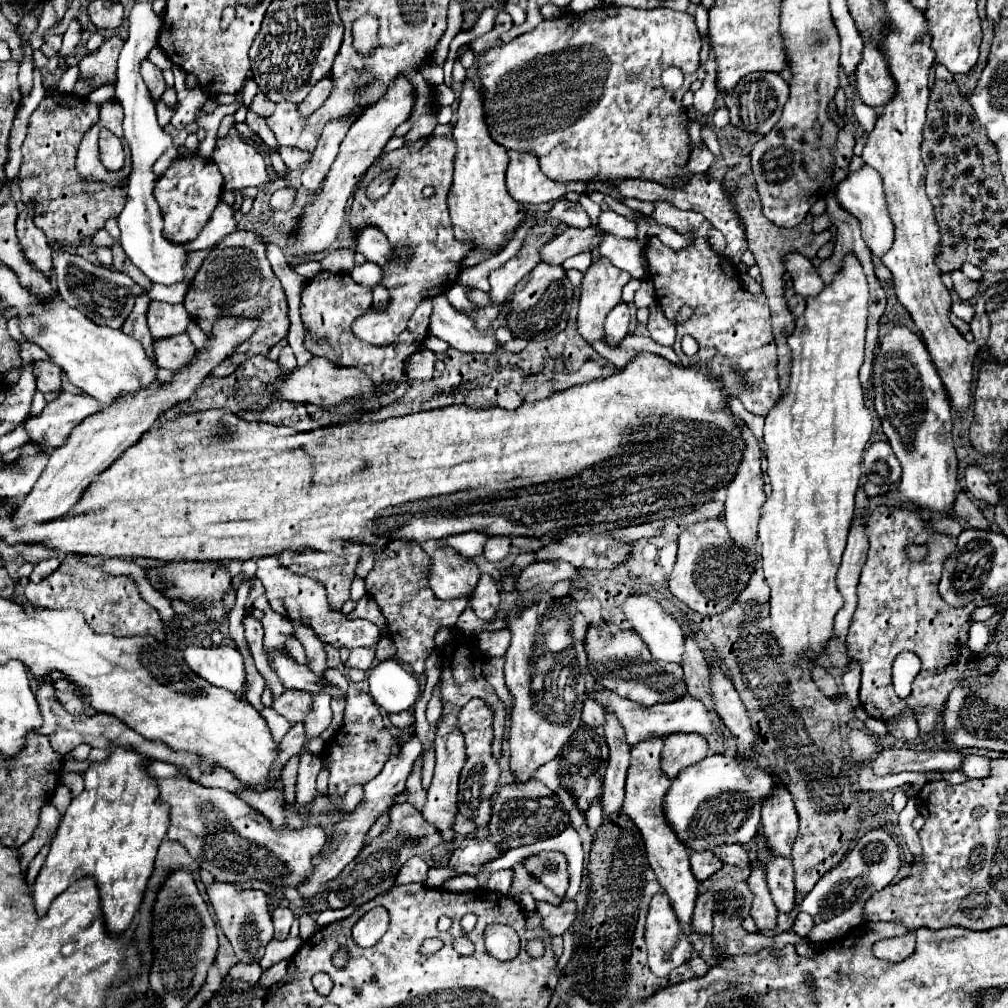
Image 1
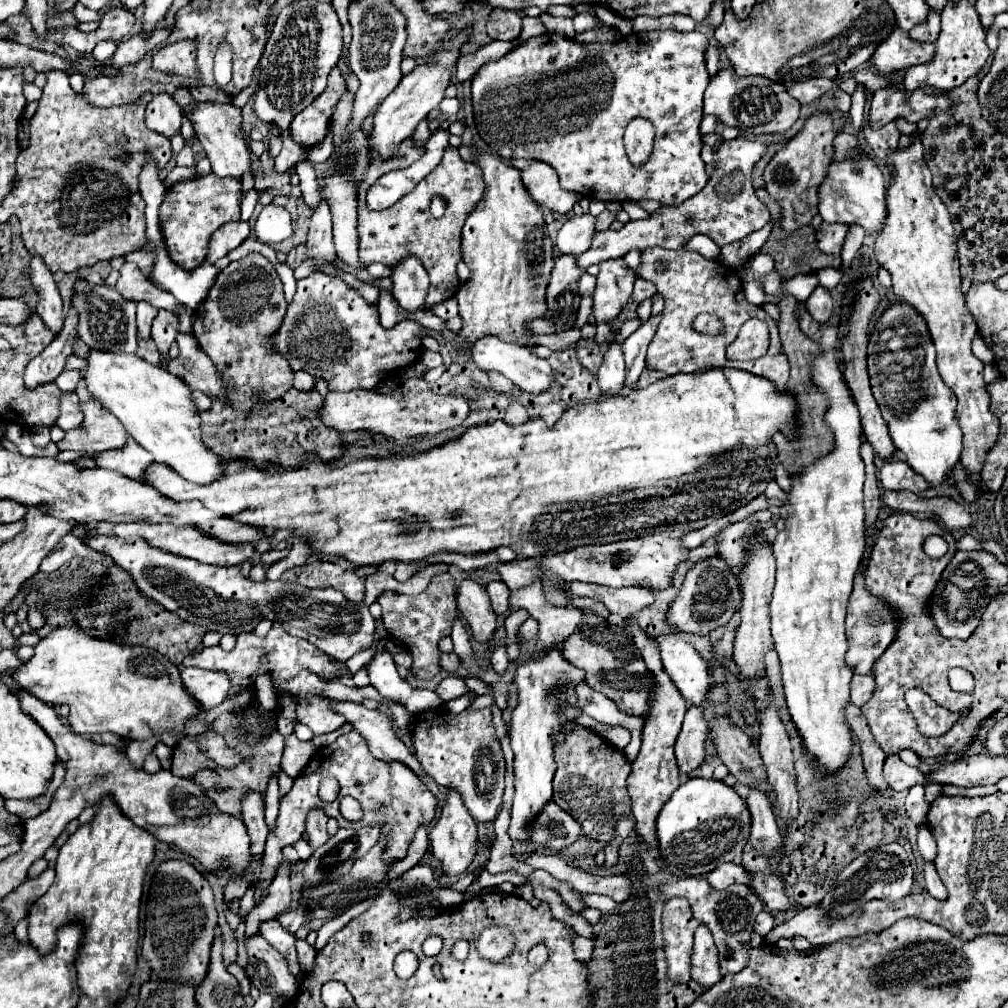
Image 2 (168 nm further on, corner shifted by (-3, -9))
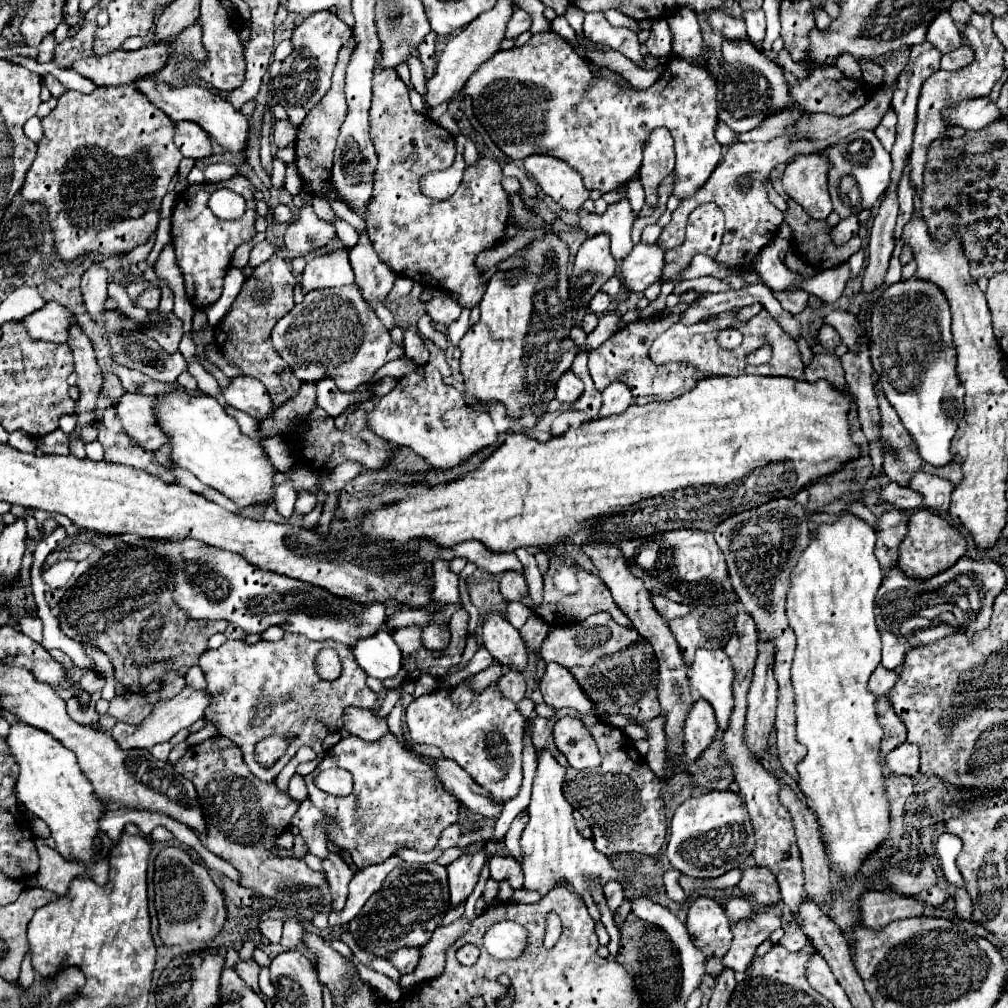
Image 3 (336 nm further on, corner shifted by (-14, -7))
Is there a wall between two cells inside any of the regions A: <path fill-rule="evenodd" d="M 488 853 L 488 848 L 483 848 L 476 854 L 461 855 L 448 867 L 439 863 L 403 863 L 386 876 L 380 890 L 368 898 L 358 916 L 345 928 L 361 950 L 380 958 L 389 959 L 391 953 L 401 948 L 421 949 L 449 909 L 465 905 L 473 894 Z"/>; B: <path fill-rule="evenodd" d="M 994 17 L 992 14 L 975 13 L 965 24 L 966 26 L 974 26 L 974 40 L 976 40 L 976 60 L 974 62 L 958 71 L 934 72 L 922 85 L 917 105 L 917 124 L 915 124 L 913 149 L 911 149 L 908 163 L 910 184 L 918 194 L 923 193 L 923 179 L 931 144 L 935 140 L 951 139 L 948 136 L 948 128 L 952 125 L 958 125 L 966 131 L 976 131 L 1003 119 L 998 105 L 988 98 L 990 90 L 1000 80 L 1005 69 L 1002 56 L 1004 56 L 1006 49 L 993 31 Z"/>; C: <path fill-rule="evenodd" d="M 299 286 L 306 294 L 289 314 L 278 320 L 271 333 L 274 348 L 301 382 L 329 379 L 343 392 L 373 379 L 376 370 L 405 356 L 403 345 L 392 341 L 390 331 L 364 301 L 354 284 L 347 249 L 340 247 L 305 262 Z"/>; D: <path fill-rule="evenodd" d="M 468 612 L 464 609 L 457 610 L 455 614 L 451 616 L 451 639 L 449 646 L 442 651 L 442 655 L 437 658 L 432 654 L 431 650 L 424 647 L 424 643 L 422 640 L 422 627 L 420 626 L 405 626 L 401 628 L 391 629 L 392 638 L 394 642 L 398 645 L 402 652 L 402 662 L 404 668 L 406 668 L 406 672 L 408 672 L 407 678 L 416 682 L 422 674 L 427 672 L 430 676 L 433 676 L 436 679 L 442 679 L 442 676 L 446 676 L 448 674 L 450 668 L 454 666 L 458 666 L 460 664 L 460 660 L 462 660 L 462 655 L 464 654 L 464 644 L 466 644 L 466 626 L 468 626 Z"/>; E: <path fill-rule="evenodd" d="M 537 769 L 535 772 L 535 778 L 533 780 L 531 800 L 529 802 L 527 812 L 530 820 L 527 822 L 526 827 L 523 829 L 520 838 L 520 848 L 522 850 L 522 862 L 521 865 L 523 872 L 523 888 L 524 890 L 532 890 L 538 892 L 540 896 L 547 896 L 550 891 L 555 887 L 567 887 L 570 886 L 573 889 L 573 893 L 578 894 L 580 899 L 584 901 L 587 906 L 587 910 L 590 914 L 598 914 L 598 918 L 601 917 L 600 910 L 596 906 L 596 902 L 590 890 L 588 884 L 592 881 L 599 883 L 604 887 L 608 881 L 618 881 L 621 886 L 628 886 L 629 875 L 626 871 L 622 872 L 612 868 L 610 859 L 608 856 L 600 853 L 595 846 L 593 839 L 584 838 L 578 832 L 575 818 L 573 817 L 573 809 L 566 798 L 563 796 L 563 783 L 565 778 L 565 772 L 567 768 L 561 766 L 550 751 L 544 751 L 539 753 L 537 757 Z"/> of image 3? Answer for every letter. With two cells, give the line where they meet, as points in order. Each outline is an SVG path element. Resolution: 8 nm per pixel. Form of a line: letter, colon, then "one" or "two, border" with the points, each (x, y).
A: two, border (447, 867), (446, 877), (449, 906), (451, 908)
B: two, border (987, 97), (964, 99), (953, 106), (948, 106), (942, 114), (952, 124)
C: two, border (353, 284), (313, 289), (306, 294)
D: one
E: one

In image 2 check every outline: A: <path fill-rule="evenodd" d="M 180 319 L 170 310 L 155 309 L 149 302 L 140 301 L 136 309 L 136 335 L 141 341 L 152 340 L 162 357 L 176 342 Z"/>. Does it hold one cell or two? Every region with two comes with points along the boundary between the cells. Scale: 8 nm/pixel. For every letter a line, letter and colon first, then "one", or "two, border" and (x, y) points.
A: two, border (159, 310), (151, 322), (150, 337), (152, 339)

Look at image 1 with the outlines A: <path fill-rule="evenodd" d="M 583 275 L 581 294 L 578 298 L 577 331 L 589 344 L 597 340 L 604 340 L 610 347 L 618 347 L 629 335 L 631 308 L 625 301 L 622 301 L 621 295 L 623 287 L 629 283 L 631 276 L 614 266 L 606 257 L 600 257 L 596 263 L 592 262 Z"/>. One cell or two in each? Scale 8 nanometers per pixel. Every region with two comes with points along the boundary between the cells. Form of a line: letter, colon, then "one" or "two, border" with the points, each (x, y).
A: two, border (622, 301), (605, 317), (603, 322), (603, 339)

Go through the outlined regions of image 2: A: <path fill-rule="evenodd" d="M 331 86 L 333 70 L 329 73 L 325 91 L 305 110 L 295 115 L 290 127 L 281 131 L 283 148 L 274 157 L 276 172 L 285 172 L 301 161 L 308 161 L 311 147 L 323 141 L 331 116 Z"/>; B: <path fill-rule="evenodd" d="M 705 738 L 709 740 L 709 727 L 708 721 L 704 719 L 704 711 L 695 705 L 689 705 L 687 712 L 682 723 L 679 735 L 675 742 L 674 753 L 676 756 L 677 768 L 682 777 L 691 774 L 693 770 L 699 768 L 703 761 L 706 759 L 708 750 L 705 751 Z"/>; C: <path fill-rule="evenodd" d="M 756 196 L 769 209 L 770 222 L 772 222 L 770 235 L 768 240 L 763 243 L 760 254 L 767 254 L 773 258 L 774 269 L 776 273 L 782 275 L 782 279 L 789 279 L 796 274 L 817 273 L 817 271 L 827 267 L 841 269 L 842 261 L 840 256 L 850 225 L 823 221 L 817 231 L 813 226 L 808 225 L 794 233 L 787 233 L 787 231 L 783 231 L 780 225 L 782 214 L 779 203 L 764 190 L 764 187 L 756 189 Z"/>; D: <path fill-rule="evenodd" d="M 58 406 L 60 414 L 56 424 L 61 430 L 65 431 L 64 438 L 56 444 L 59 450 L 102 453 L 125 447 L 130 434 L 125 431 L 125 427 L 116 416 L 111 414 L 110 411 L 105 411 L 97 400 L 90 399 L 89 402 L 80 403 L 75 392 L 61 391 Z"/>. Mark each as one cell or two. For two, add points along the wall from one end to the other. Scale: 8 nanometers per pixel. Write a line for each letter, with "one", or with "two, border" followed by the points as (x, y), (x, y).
A: two, border (290, 127), (294, 139), (310, 147)
B: one
C: two, border (816, 231), (815, 240), (817, 247), (828, 255), (839, 257)
D: two, border (80, 403), (79, 408), (82, 412), (81, 423), (65, 431)

